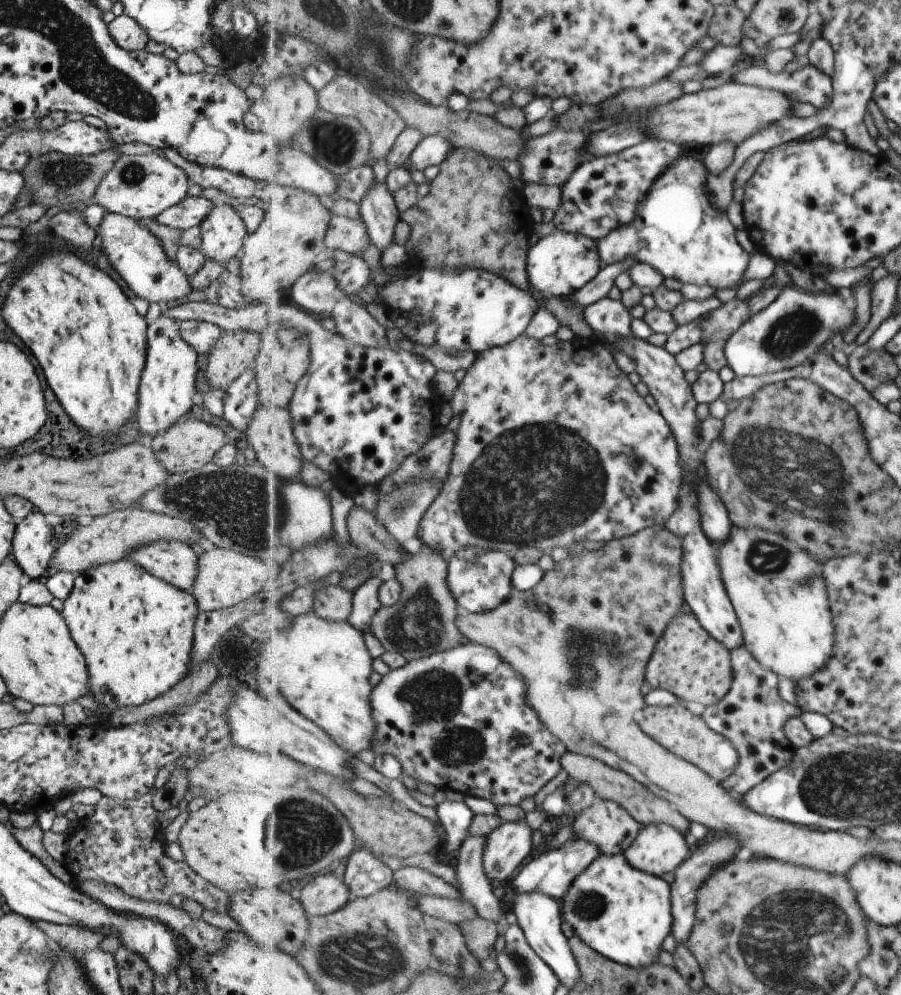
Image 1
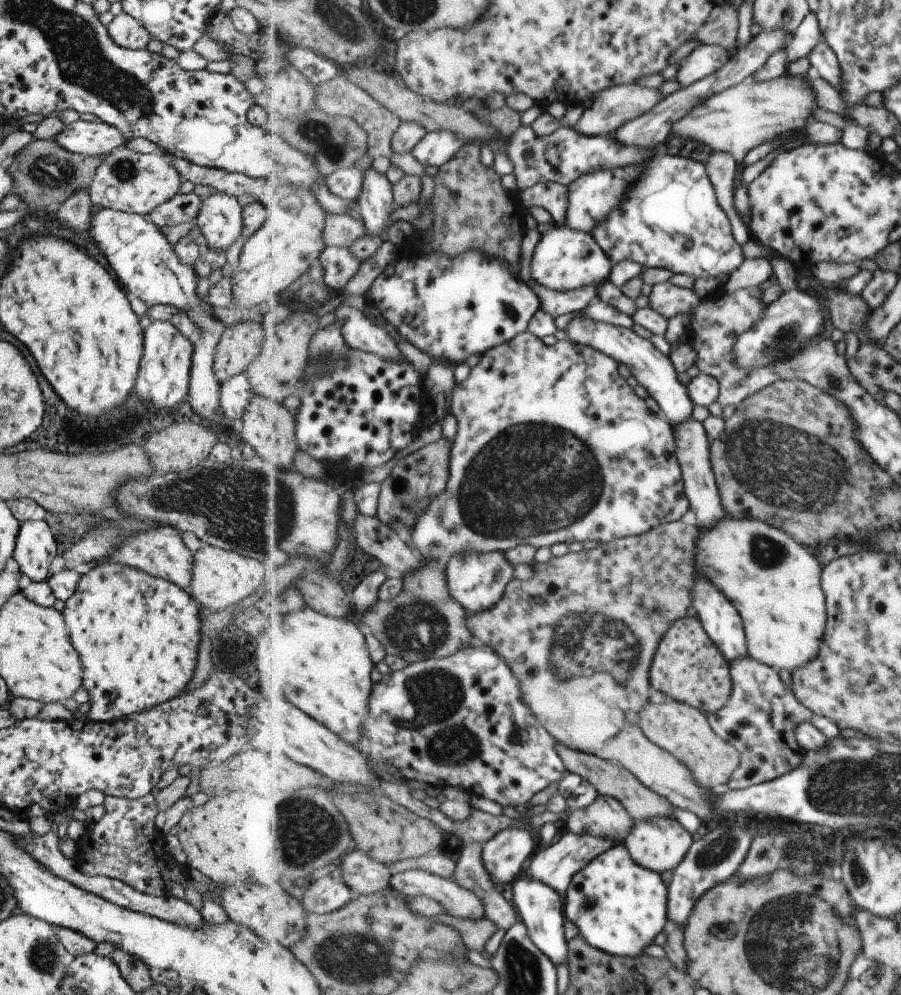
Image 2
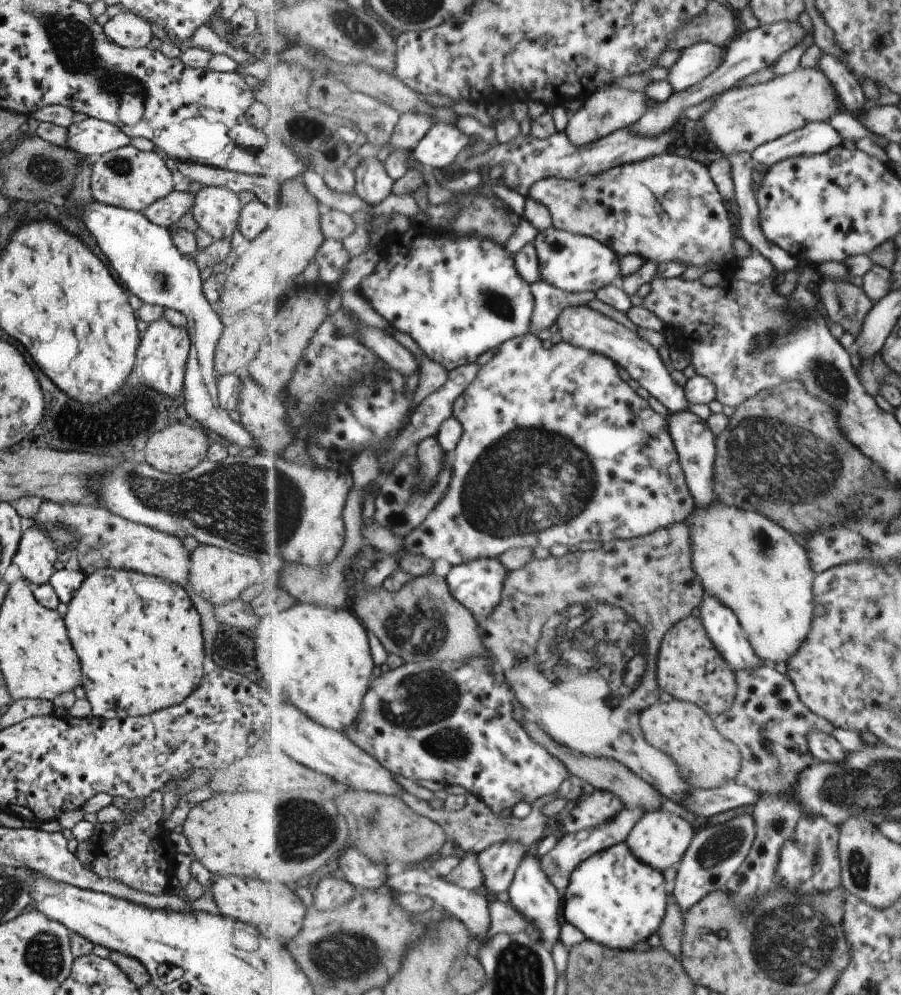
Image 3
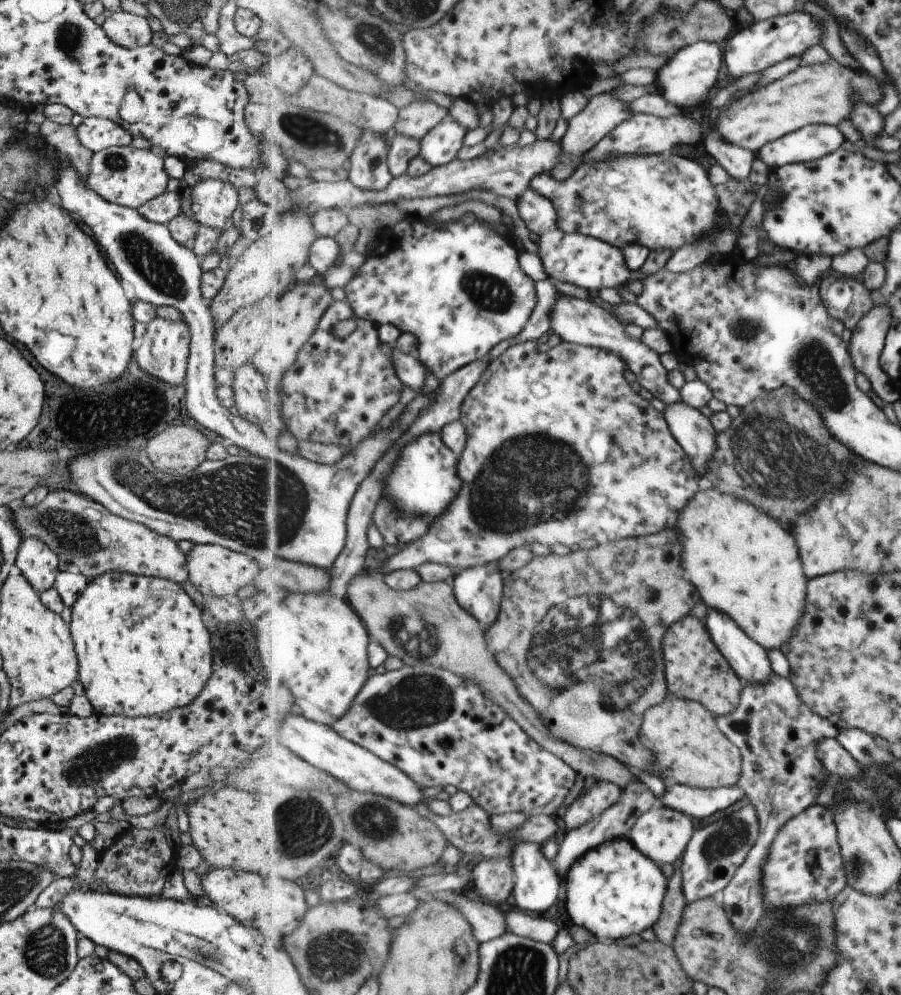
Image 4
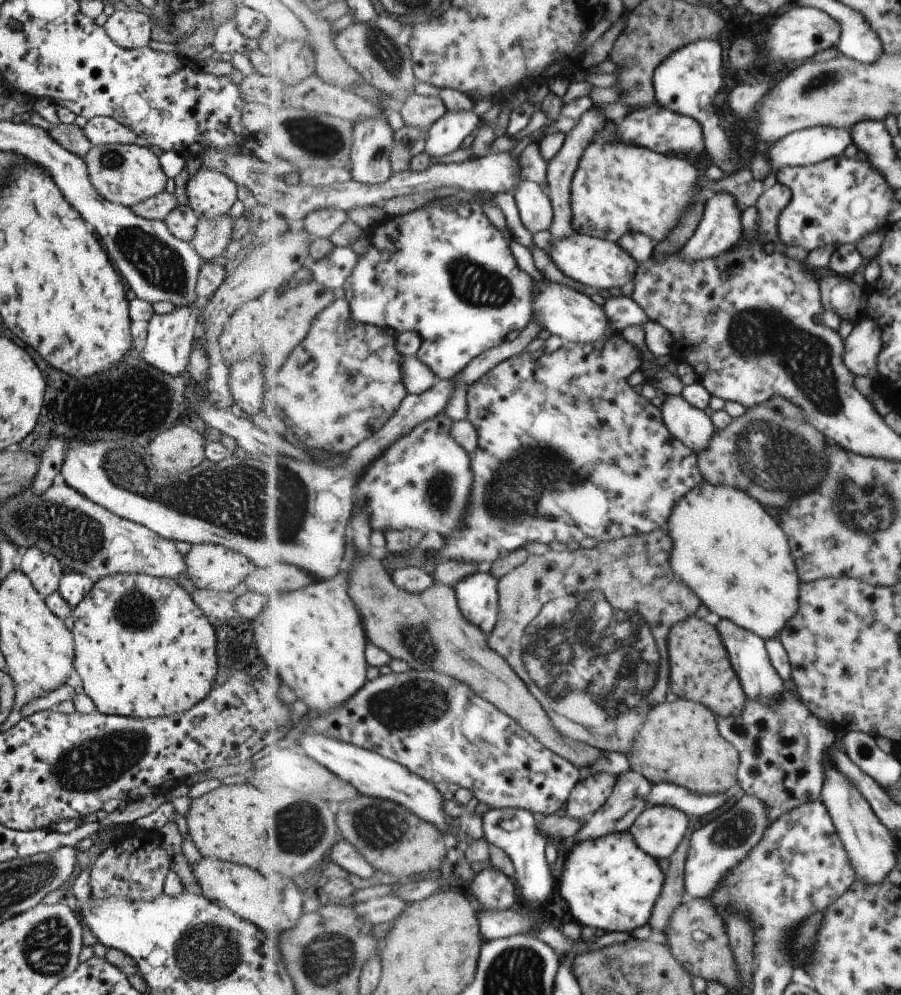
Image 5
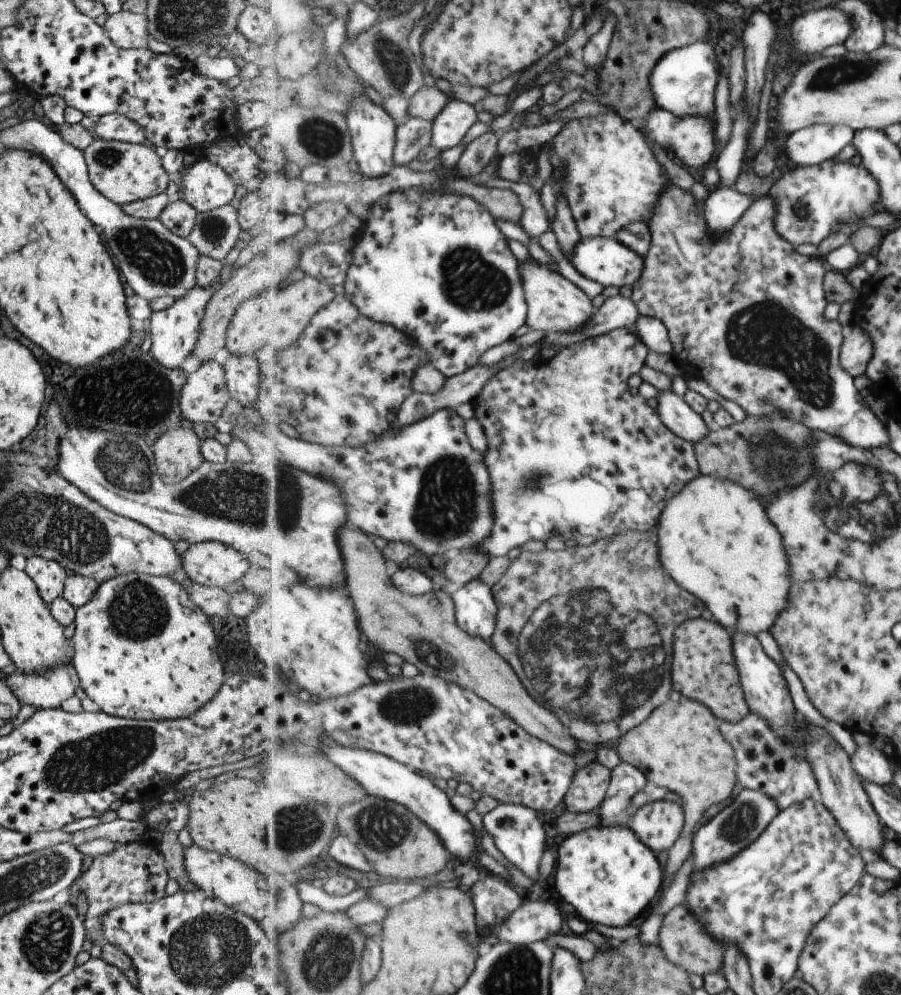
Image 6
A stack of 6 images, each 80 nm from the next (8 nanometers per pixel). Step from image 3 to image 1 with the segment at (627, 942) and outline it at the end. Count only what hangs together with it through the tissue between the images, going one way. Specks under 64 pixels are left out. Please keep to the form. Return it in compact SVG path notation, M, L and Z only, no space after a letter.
M602 854L572 884L561 900L563 918L575 928L587 946L595 952L631 968L647 968L659 960L663 952L663 940L673 934L675 918L673 918L672 886L663 878L647 874L633 868L625 854Z

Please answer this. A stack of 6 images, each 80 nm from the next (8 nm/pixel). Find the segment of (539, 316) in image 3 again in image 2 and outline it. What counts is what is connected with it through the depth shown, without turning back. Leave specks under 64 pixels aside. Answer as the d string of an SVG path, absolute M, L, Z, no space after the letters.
M533 279L529 282L529 286L541 300L542 305L540 308L543 308L545 312L551 312L553 318L559 318L559 316L569 314L569 312L579 312L579 310L596 303L600 299L599 288L603 284L605 282L601 282L599 286L595 284L595 286L585 286L583 289L563 293L549 290L549 288L541 286L541 284L537 284Z

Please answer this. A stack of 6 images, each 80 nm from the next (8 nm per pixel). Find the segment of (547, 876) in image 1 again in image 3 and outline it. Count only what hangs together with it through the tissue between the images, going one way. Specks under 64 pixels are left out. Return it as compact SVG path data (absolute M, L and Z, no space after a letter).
M625 806L617 816L614 816L602 825L585 829L578 833L566 833L558 842L558 845L549 854L542 857L544 871L550 876L552 883L560 890L561 895L565 894L572 872L576 869L577 865L585 862L585 860L595 853L607 850L616 844L626 842L633 827L645 813L646 810L643 807L629 808Z

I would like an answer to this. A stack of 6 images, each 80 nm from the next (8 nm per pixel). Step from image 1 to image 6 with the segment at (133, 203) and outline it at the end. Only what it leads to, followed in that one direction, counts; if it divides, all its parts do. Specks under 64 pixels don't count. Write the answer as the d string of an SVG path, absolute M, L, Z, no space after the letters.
M93 137L92 141L82 150L87 174L95 190L99 191L107 200L118 205L138 201L165 191L169 176L162 167L160 156L152 148L142 143L126 143Z

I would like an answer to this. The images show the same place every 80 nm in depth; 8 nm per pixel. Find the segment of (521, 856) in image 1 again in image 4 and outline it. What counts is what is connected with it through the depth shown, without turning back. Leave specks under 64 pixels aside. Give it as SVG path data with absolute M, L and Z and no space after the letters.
M513 858L484 859L472 870L475 893L500 906L514 893L516 881Z

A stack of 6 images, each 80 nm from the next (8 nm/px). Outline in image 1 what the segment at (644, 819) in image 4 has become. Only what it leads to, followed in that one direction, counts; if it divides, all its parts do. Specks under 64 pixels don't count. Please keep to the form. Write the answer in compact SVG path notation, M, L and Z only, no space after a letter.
M669 824L644 826L625 856L633 868L661 877L682 866L690 858L693 845L694 841Z

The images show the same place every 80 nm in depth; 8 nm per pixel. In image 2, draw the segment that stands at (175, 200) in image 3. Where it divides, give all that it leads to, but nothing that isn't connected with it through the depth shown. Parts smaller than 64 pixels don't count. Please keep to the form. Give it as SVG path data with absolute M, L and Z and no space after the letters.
M177 193L168 201L154 206L147 214L147 220L156 227L173 226L194 220L199 208L201 208L201 197L192 193Z

